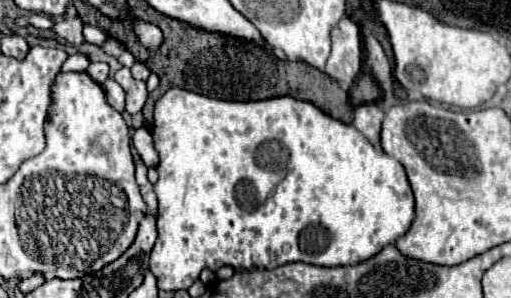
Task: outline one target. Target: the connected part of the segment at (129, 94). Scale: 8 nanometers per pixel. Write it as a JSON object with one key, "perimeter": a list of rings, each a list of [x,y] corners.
{"perimeter":[[[120,68],[114,74],[114,80],[124,88],[126,92],[126,112],[128,114],[136,114],[142,110],[142,106],[148,100],[148,90],[146,90],[146,82],[142,80],[134,80],[128,68]]]}

